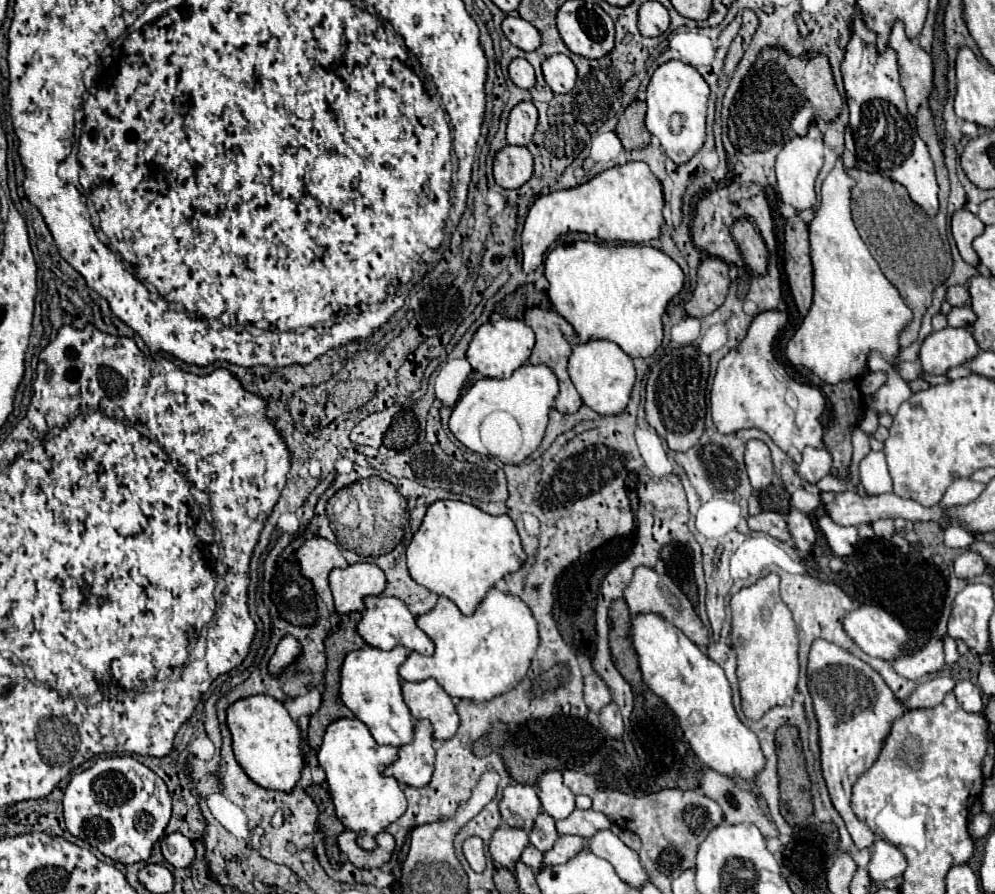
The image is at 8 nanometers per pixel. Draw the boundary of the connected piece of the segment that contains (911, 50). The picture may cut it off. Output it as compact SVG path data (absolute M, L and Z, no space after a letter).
M896 20L892 26L890 46L898 54L900 84L906 92L908 110L910 114L916 114L918 106L932 90L932 58L916 40L906 36L902 20Z

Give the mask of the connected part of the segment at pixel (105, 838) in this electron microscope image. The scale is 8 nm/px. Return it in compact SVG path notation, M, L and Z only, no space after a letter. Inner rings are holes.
M132 756L98 758L92 768L74 774L64 790L66 830L122 864L150 858L152 846L164 834L170 812L172 798L166 784Z

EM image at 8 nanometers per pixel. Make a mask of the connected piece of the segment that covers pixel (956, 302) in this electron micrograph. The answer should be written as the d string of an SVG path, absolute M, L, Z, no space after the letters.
M950 286L948 292L946 292L946 300L952 304L952 306L962 306L968 302L968 290L966 286Z

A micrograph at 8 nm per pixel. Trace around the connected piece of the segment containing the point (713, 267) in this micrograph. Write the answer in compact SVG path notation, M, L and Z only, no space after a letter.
M714 256L704 258L698 266L698 280L692 298L686 302L686 314L692 318L704 318L712 314L724 304L728 286L728 264Z

